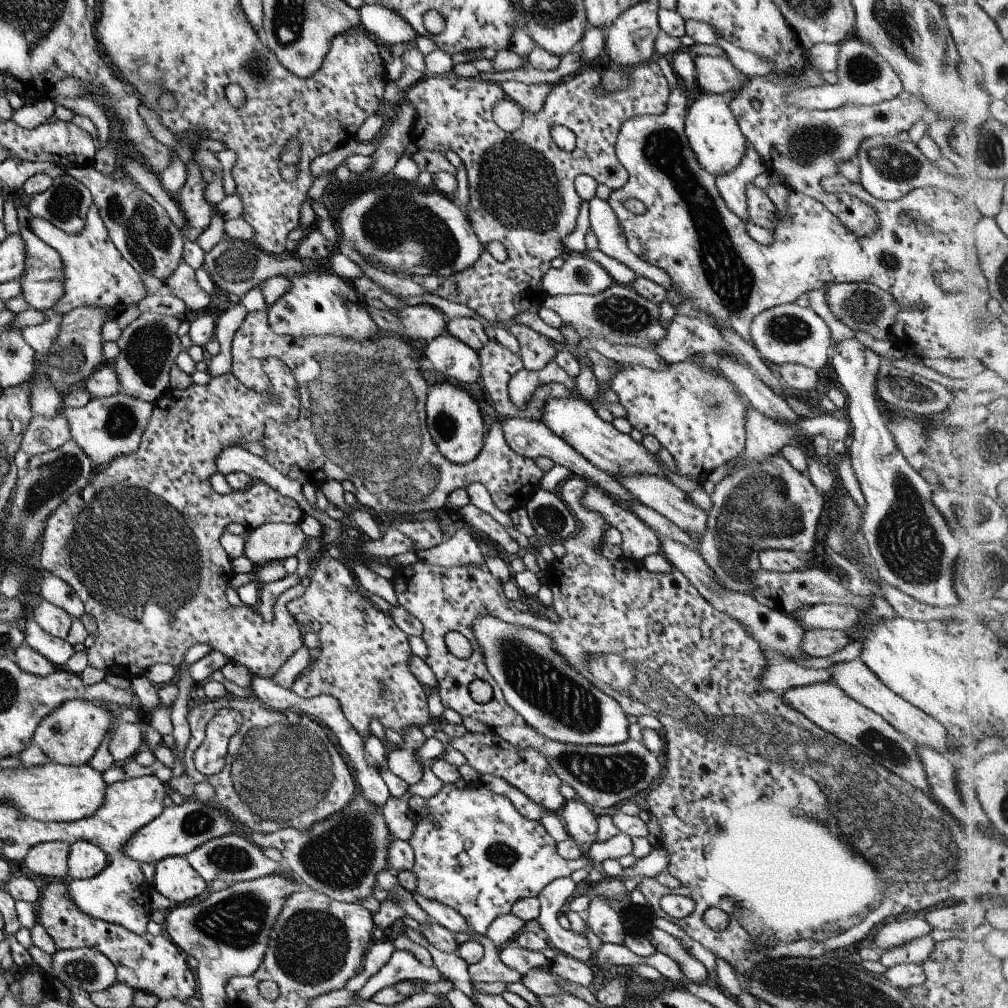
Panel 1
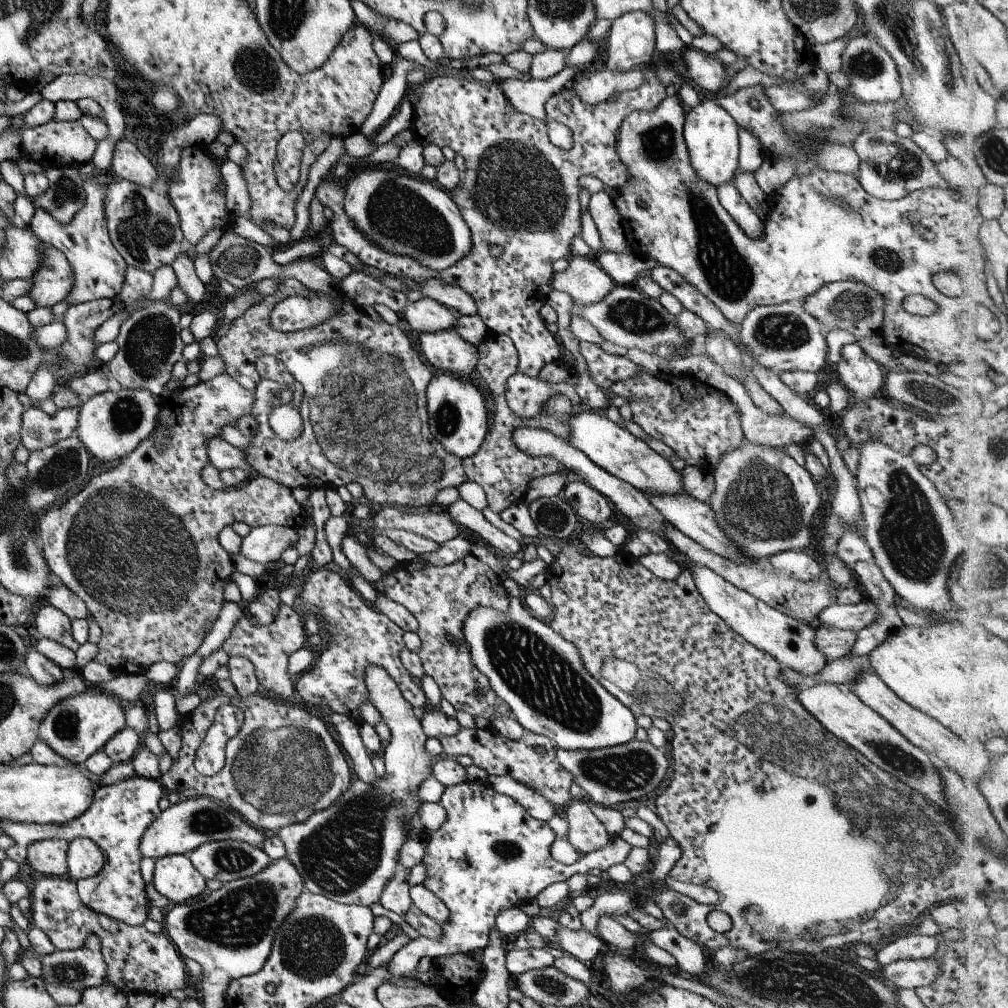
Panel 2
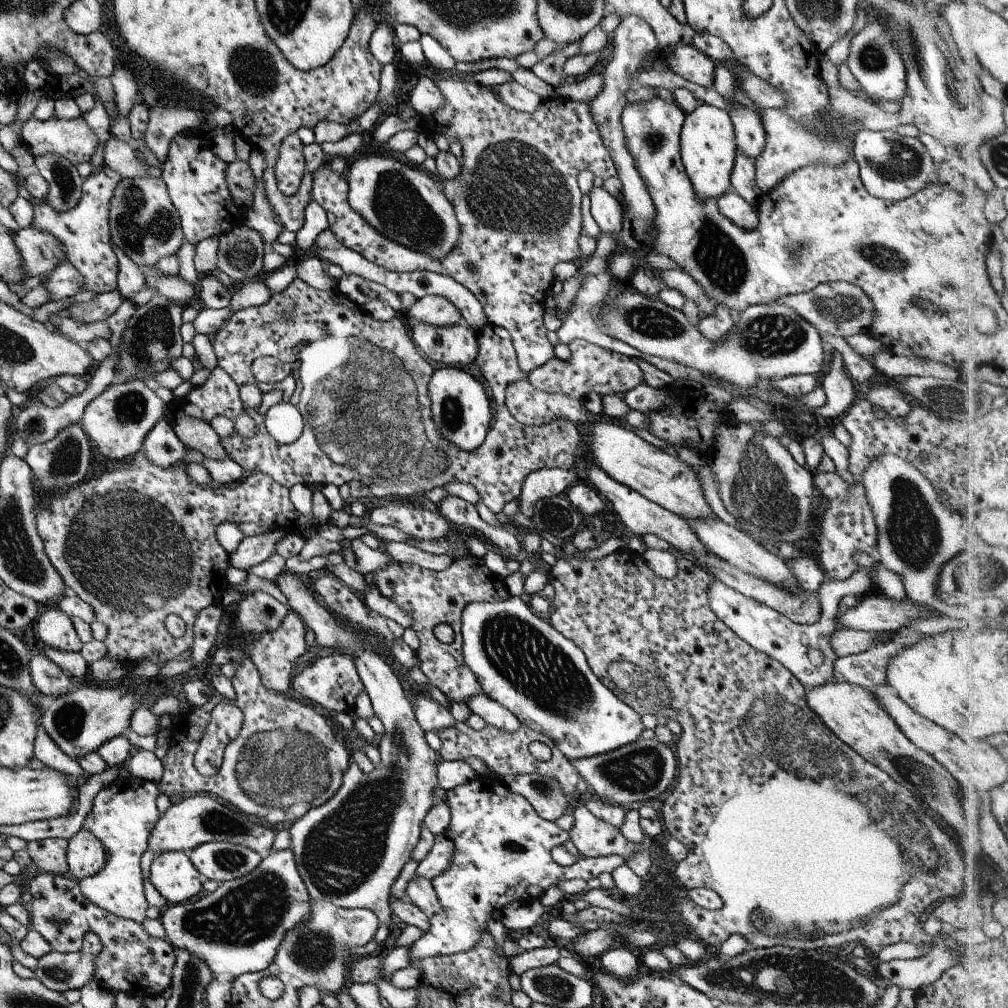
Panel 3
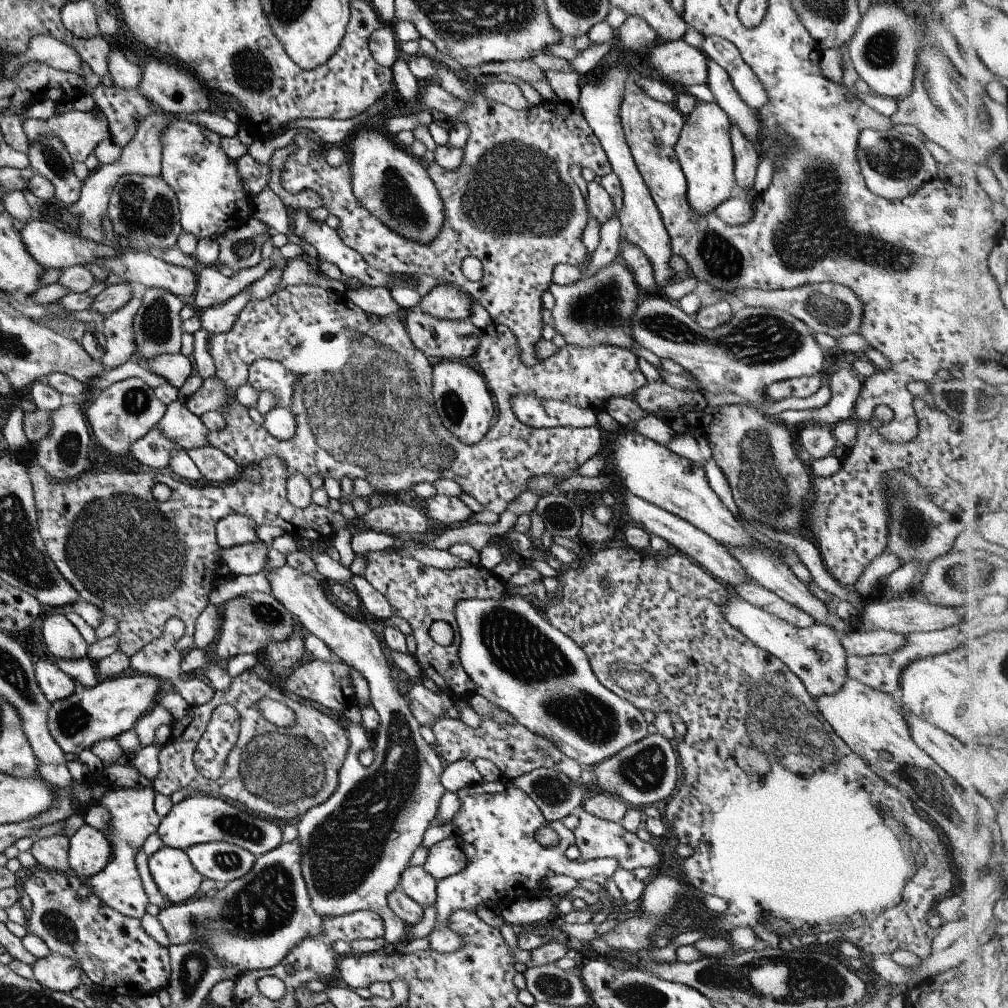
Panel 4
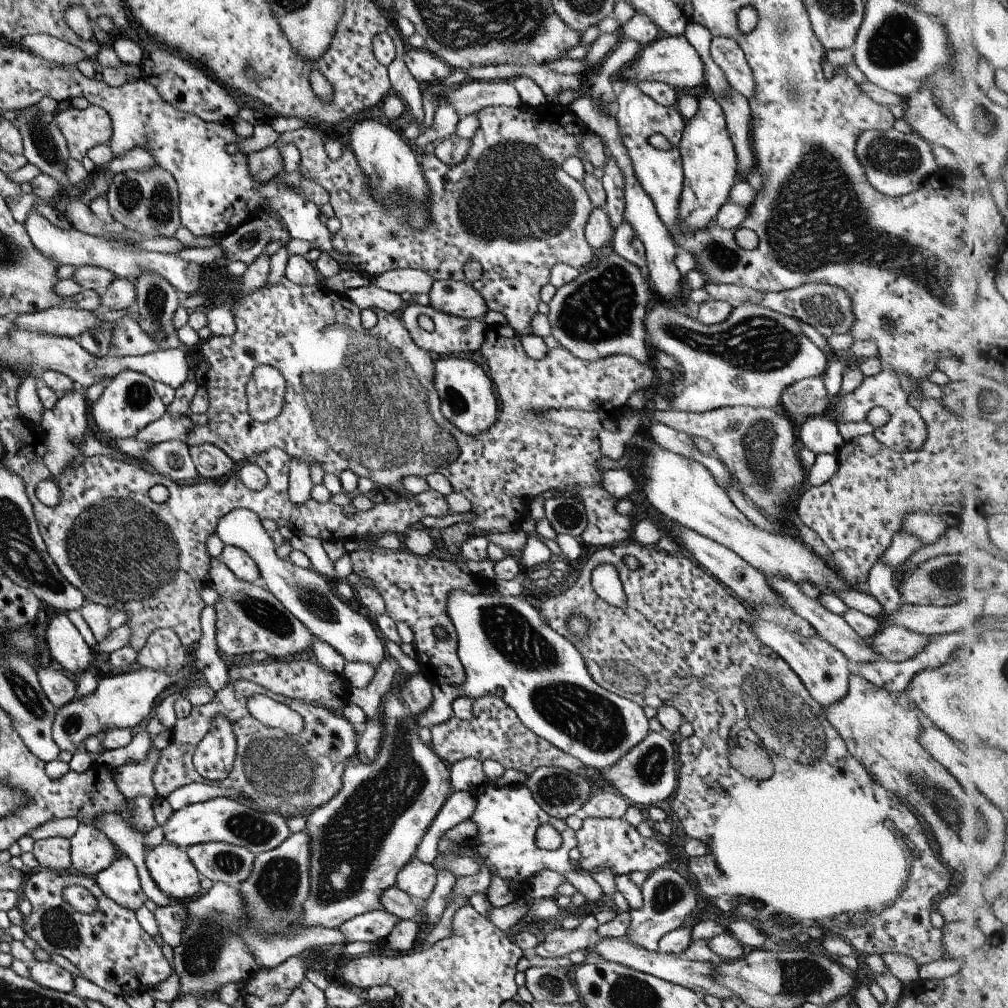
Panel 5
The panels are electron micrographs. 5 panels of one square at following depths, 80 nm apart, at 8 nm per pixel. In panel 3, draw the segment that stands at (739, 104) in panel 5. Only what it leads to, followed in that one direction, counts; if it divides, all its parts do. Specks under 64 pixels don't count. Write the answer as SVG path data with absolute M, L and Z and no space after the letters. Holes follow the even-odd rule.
M735 148L735 162L730 175L730 185L749 206L756 208L763 194L754 180L754 160L743 156L737 148Z

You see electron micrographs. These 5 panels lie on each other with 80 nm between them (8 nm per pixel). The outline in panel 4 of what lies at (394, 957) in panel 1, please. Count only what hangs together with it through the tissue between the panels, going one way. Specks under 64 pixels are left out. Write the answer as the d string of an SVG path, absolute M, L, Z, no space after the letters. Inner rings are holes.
M506 778L489 784L482 780L457 790L455 796L459 798L461 808L453 816L451 824L459 830L457 841L467 864L461 872L435 882L435 924L427 936L431 952L449 954L461 948L461 934L457 934L453 922L448 920L457 910L467 910L475 914L477 906L487 906L487 902L545 897L547 890L543 885L543 878L557 874L577 881L591 880L603 888L605 880L609 880L618 869L619 864L613 858L567 860L564 852L569 845L574 844L574 838L572 832L561 824L561 819L549 822L549 826L559 836L559 844L543 848L535 840L537 828L546 822L543 814L531 799L513 787Z

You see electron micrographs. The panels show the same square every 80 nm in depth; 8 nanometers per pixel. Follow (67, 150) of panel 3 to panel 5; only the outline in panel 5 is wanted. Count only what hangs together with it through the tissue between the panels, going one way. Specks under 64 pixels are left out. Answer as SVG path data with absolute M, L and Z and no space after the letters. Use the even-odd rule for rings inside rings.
M88 105L85 110L68 107L67 110L58 110L54 118L73 160L80 162L89 148L108 144L111 139L109 116L99 106Z

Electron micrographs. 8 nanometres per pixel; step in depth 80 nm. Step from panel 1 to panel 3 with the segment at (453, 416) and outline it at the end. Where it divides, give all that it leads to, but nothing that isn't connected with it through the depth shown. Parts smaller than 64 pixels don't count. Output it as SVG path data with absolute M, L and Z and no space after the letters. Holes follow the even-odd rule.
M447 366L435 370L429 378L427 394L430 402L431 422L442 438L465 452L473 452L480 446L489 431L491 403L483 386L460 368Z

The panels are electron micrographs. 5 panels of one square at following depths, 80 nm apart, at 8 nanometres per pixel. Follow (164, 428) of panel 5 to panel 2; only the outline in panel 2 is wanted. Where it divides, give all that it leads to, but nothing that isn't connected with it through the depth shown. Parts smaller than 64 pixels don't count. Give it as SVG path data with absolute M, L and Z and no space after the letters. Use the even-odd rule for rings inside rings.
M220 436L209 438L207 444L205 444L205 450L207 450L209 464L218 472L239 468L239 470L243 470L248 476L256 474L255 470L251 470L251 466L247 464L243 452L227 444Z

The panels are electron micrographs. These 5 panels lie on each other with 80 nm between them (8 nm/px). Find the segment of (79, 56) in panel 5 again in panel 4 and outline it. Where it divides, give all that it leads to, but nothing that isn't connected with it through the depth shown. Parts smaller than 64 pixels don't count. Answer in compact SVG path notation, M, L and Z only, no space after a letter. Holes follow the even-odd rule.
M37 34L29 40L27 50L23 54L11 56L2 66L3 76L11 78L15 74L15 70L27 62L37 62L49 66L54 70L61 70L61 72L73 72L83 78L87 94L91 95L93 88L97 84L102 83L102 80L92 72L84 74L80 64L81 59L73 48L69 48L67 44L45 36L45 34Z

